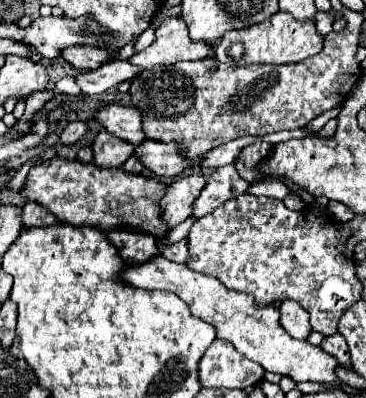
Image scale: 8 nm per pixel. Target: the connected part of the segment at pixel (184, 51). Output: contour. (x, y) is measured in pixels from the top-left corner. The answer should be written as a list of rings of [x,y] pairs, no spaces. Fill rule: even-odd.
[[[165,17],[157,27],[157,39],[145,51],[135,53],[129,61],[141,69],[157,65],[175,65],[177,61],[199,61],[213,57],[215,47],[203,41],[191,41],[183,17]]]

